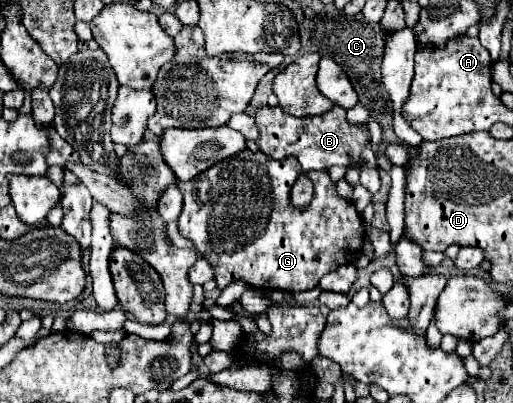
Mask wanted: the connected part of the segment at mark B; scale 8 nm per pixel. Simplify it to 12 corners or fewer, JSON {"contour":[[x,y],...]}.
{"contour":[[347,109],[293,117],[255,115],[259,149],[297,157],[303,171],[361,167],[371,143]]}

